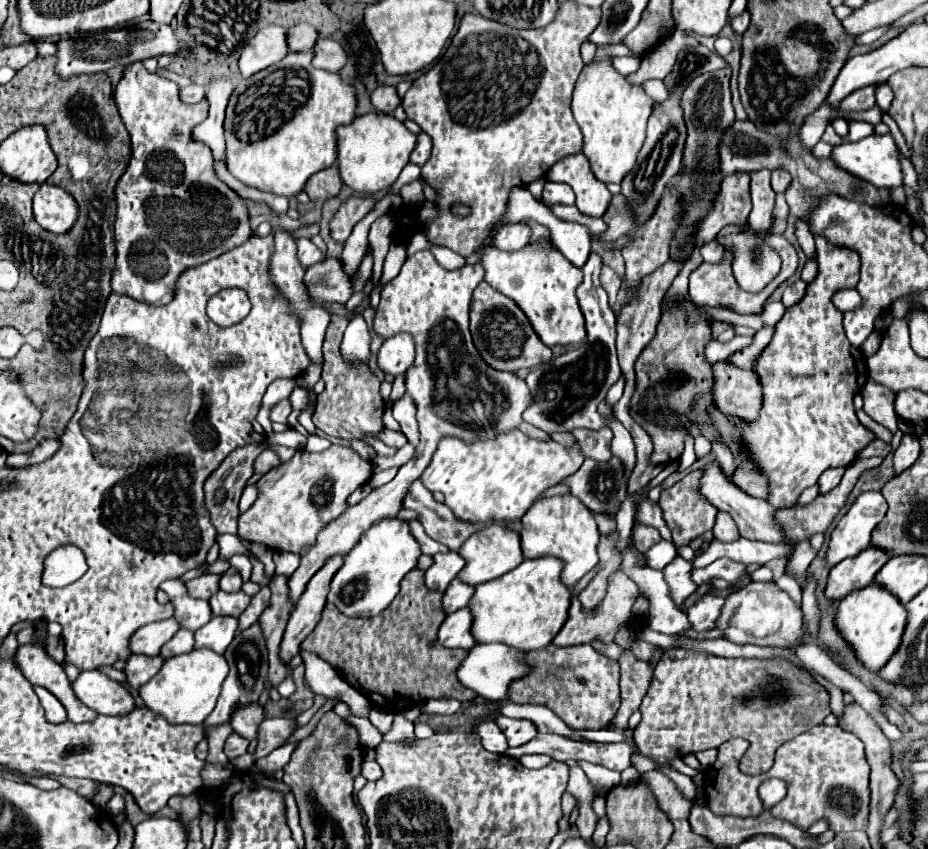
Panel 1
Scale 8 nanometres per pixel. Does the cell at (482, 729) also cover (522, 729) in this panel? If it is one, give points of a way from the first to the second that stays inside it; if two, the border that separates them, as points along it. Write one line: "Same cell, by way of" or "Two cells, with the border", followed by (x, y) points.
Two cells, with the border (494, 719), (495, 724), (497, 724), (497, 726), (501, 729), (501, 732), (505, 734), (508, 742), (508, 747)

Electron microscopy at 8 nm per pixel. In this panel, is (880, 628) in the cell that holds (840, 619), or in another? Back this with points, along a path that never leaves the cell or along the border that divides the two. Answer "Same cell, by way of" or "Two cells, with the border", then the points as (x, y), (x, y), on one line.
Same cell, by way of (860, 623)

